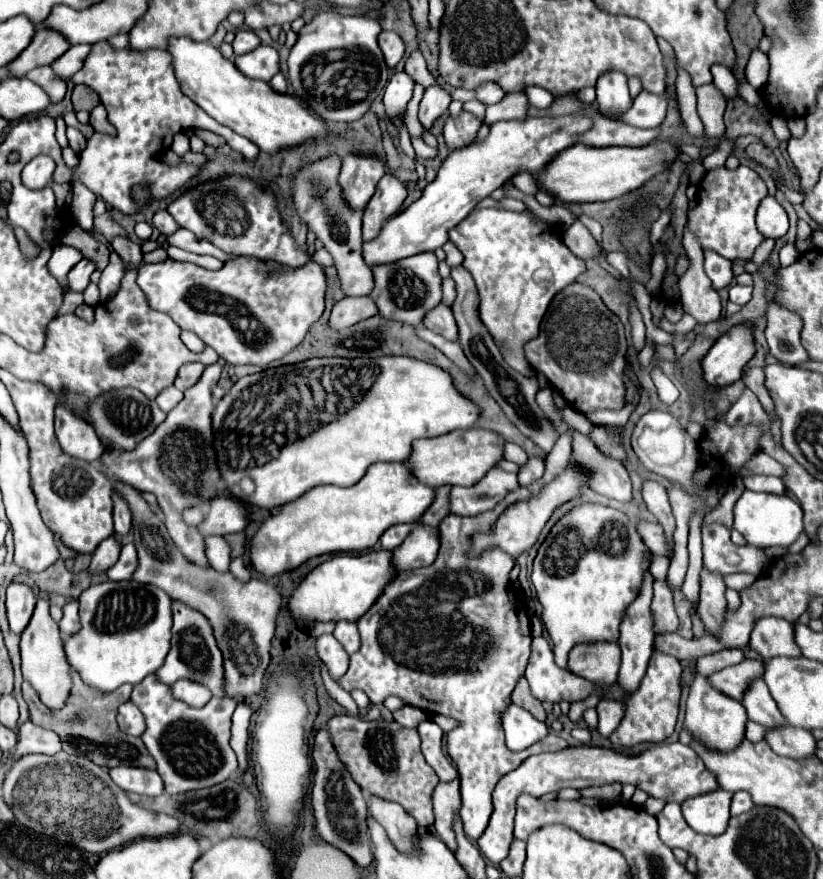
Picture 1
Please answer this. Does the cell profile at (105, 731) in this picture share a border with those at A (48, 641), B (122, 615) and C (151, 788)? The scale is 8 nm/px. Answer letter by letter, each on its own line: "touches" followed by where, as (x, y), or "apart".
A: touches (41, 701)
B: touches (97, 688)
C: touches (132, 765)

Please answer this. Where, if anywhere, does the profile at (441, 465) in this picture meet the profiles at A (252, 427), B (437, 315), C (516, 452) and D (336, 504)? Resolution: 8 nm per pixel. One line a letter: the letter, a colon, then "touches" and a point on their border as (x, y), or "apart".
A: touches (435, 437)
B: apart
C: touches (503, 450)
D: touches (417, 477)

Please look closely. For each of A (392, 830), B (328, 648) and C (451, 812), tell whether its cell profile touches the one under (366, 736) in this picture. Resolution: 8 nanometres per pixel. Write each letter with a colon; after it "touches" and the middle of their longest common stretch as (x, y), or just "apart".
A: touches (398, 804)
B: apart
C: touches (432, 805)

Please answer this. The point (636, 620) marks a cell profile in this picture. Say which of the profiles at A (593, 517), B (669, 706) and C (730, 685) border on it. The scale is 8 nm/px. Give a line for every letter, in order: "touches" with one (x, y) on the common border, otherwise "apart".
A: touches (629, 605)
B: touches (643, 676)
C: apart

